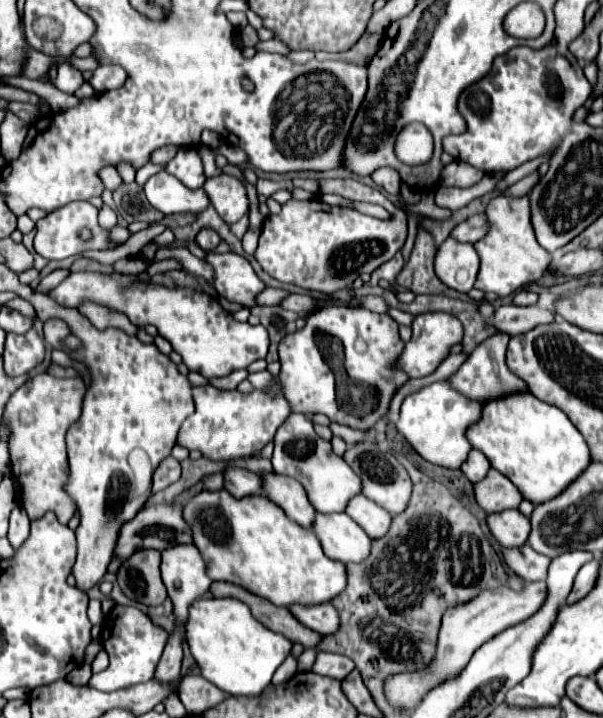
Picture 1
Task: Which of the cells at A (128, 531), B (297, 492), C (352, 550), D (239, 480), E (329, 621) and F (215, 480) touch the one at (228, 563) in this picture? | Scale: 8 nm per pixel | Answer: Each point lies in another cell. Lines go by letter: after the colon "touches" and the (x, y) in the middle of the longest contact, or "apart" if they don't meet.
A: touches (187, 524)
B: touches (285, 512)
C: touches (323, 549)
D: touches (241, 497)
E: touches (308, 605)
F: touches (214, 490)

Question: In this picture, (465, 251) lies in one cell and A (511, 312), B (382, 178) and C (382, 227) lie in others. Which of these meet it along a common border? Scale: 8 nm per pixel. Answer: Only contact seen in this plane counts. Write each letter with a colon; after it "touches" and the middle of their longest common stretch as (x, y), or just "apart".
A: apart
B: apart
C: apart

